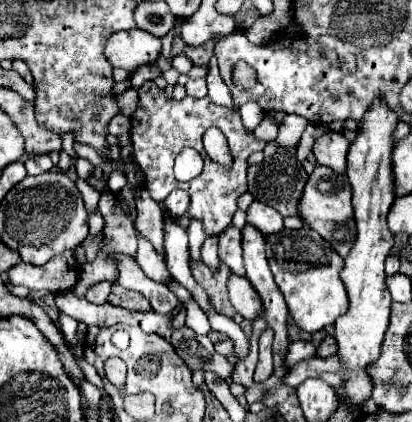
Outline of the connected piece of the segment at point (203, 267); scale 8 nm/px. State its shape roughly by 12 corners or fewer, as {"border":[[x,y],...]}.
{"border":[[201,258],[189,260],[193,278],[205,288],[217,314],[237,312],[227,296],[231,270],[213,270]]}

